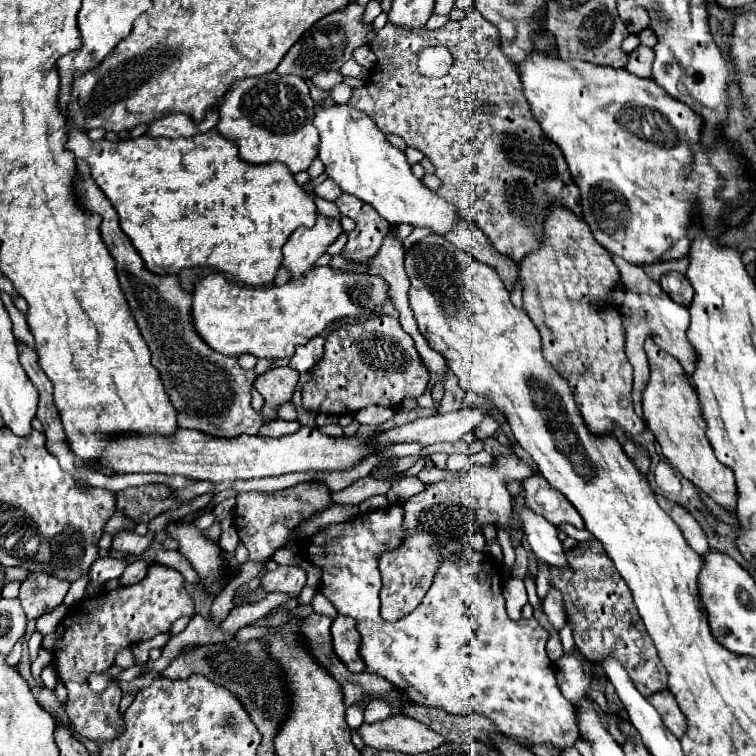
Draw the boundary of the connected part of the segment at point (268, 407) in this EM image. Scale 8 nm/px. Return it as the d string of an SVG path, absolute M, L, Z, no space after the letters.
M285 366L273 368L257 378L255 388L265 400L265 406L261 408L261 416L265 416L265 422L273 422L279 418L277 410L281 404L291 400L297 380L299 380L299 372Z

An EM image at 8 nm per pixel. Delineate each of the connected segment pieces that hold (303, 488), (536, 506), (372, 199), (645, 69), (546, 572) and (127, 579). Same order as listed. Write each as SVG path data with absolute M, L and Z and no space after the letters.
M305 482L293 488L277 492L243 492L237 496L237 508L233 524L245 548L249 550L249 560L269 560L275 550L279 550L291 536L293 530L313 514L329 508L333 504L327 486Z
M541 474L523 480L523 488L525 488L525 506L529 506L535 514L541 514L553 526L569 522L575 528L585 528L573 504L565 496L561 496L561 492L557 492L553 486L549 486L549 482Z
M337 104L333 108L323 106L315 116L315 126L321 134L319 160L325 166L325 174L333 178L343 192L371 204L389 224L429 228L437 236L445 236L457 226L457 218L461 216L459 208L441 200L413 176L405 154L387 142L385 134L365 112L347 104Z
M639 46L629 54L627 70L639 78L651 78L651 64L653 64L655 52L647 46Z
M539 561L538 576L535 584L536 584L537 594L541 600L545 598L549 588L551 587L549 578L550 578L550 567L546 563Z
M139 559L125 569L122 574L120 581L123 585L132 585L140 582L147 573L148 565L145 564L145 561Z

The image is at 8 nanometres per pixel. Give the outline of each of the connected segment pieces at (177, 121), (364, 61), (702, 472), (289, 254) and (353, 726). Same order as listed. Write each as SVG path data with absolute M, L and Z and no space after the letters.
M209 108L207 116L203 122L195 122L191 120L187 114L169 114L165 118L159 118L151 124L149 128L149 136L155 138L191 138L197 134L203 134L207 130L211 130L213 126L217 126L217 108Z
M359 48L359 50L355 50L353 52L353 58L365 68L365 70L371 70L373 66L375 66L375 60L377 60L377 56L371 52L371 48Z
M651 338L645 342L645 352L651 366L651 378L643 392L643 412L647 428L661 444L667 462L677 468L683 478L693 482L695 488L703 490L711 500L733 514L737 502L733 472L723 466L713 454L713 448L705 436L705 420L701 420L701 408L697 408L697 396L693 396L693 388L687 384L681 364L665 350L661 350Z
M317 214L313 228L297 228L293 236L282 248L282 264L290 273L291 279L298 279L301 274L313 268L313 262L337 240L341 234L341 222L337 218L325 218Z
M365 696L365 700L363 702L359 702L359 704L354 704L350 706L346 710L346 722L351 730L357 730L361 724L363 724L363 713L365 707L371 700L371 696Z

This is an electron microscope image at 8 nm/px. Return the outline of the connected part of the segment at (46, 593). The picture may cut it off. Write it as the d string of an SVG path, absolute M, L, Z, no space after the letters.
M35 572L21 584L19 600L27 618L37 620L39 616L55 610L63 602L67 590L69 582L59 580L51 574Z

